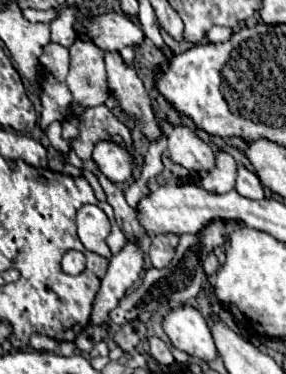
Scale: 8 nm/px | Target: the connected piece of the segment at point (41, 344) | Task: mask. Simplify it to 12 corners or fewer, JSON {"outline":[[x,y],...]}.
{"outline":[[33,334],[29,344],[35,350],[55,352],[59,342],[45,336]]}

